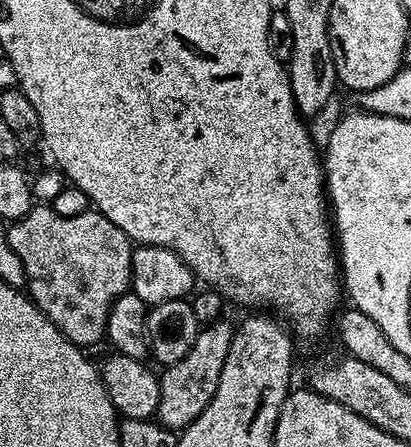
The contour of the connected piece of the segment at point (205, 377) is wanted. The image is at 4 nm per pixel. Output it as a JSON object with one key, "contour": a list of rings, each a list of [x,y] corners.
{"contour":[[[223,318],[216,319],[199,331],[189,354],[185,354],[181,362],[173,362],[162,369],[159,376],[159,423],[172,430],[182,430],[207,409],[211,395],[221,382],[221,370],[225,370],[225,358],[229,358],[232,335],[232,325],[227,325]]]}

